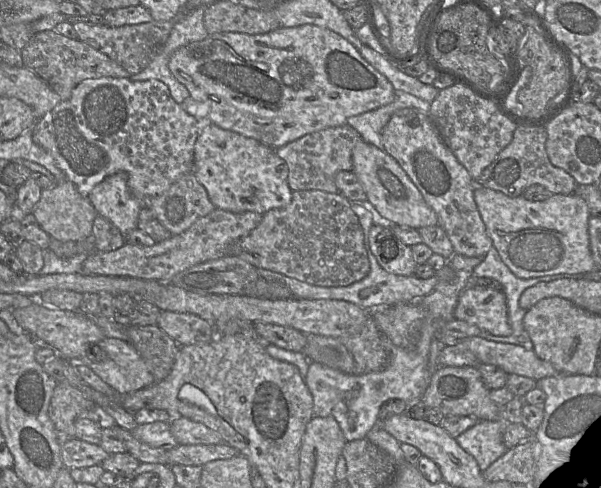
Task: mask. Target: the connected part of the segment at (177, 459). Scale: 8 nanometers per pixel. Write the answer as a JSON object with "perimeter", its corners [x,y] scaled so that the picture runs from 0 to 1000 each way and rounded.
{"perimeter":[[[376,910],[295,912],[278,920],[278,951],[308,955],[338,955],[363,943],[383,941],[398,930],[396,922]]]}

